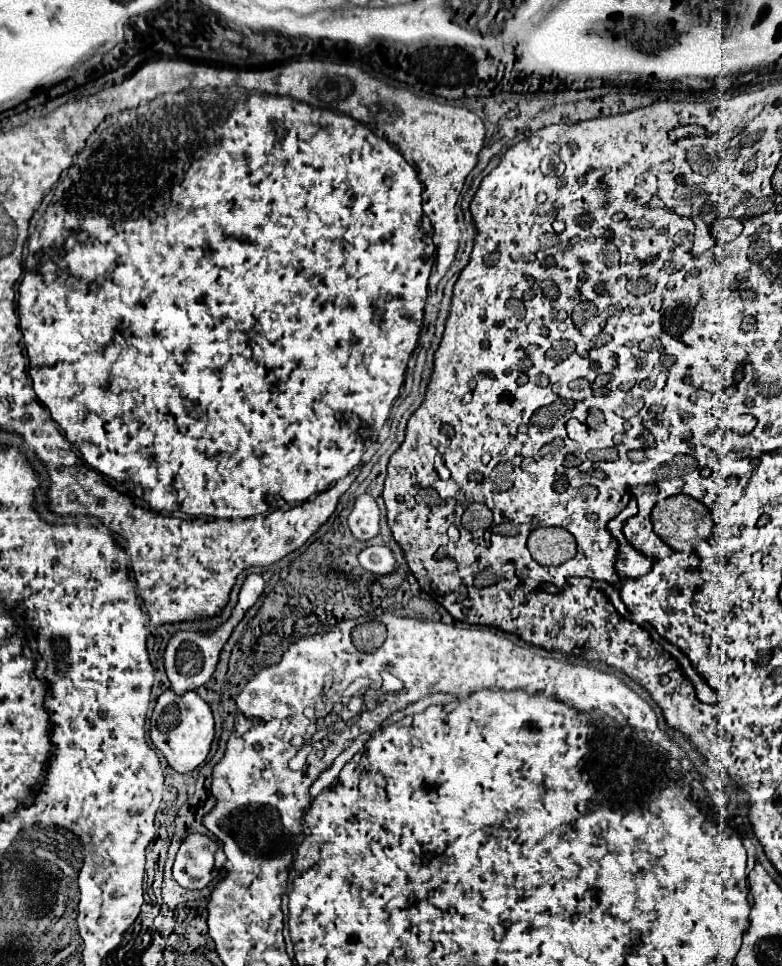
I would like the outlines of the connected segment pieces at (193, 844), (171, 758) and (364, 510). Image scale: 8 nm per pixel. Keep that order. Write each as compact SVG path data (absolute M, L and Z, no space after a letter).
M189 834L175 856L173 878L177 884L189 890L201 890L219 876L213 864L213 854L219 846L201 834Z
M167 690L159 696L157 706L151 716L151 742L157 750L163 752L169 766L181 774L187 774L201 766L211 750L215 730L211 708L201 700L197 692L187 692L185 696L175 696Z
M369 494L357 498L353 512L349 514L349 530L357 540L371 540L379 534L379 508Z

